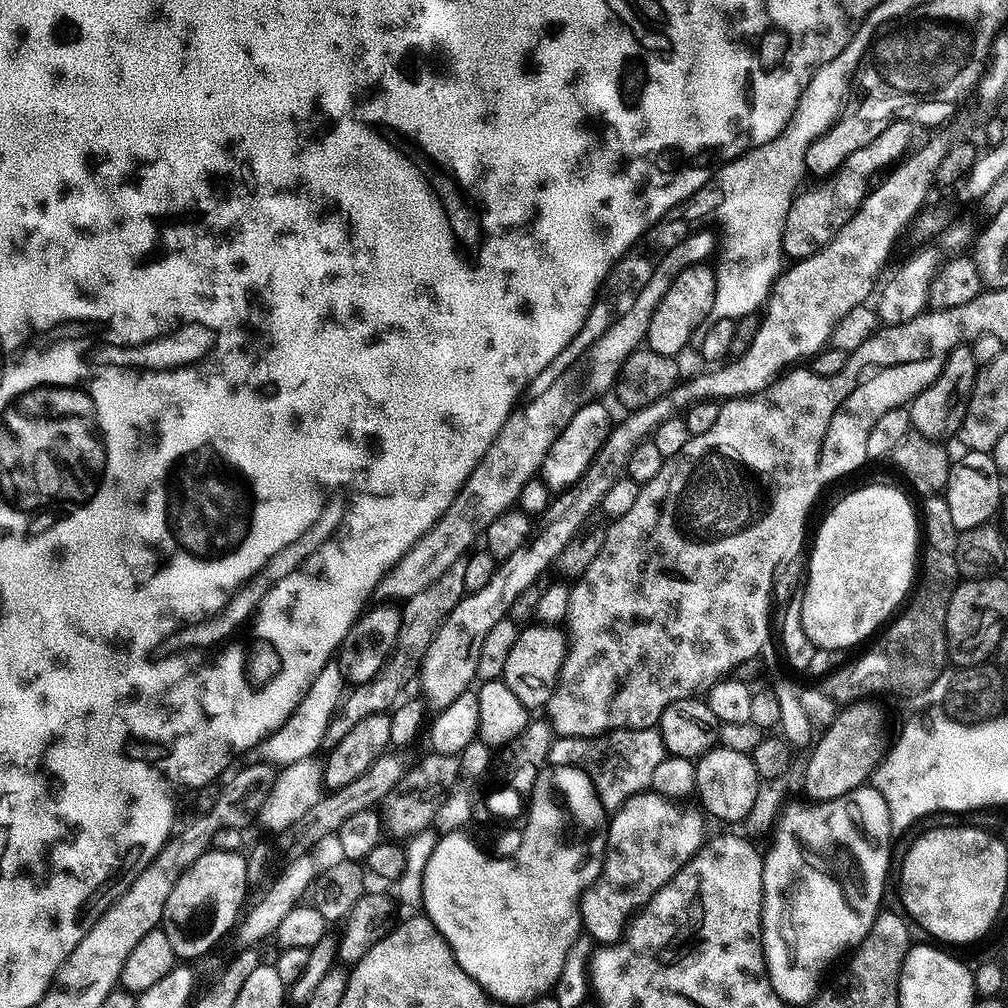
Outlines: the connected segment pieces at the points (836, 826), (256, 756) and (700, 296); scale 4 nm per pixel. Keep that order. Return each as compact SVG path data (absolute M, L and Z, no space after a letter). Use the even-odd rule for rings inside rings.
M875 786L858 788L854 794L849 794L842 798L807 803L788 804L785 806L784 813L781 814L780 821L776 824L776 833L772 836L772 845L769 846L768 852L766 848L766 851L763 853L764 961L768 967L768 977L774 986L774 990L779 994L780 999L784 1001L785 1005L788 1006L792 1006L792 1004L807 1006L815 998L817 992L821 991L822 983L820 984L820 979L823 978L824 971L840 955L843 957L849 950L855 949L856 945L862 942L862 938L866 938L870 926L874 926L874 918L882 911L880 899L884 896L884 883L888 880L888 868L891 869L893 867L892 842L894 833L890 826L890 810L888 809L886 798L882 798L882 794L878 794Z
M329 662L322 666L322 674L314 678L310 690L303 696L287 722L276 732L271 732L260 740L252 749L249 749L246 758L249 763L270 764L272 767L281 768L302 758L317 755L319 748L325 747L324 735L330 726L332 717L336 715L346 695L346 681L339 663Z
M707 263L695 264L682 270L682 274L678 274L678 278L674 278L674 282L670 282L670 290L666 290L662 302L658 302L658 310L654 310L654 314L650 318L647 347L653 348L658 354L679 357L680 351L691 340L693 343L698 329L713 315L717 304L716 274Z

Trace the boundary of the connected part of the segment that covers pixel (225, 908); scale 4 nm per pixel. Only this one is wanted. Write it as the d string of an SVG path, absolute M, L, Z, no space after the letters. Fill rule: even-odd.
M209 850L174 882L170 898L166 898L162 927L177 958L192 962L188 960L206 955L228 931L229 935L237 927L248 896L248 875L248 861L240 852Z

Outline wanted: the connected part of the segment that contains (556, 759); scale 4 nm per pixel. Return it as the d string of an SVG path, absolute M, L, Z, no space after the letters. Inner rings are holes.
M617 728L602 736L556 736L548 751L547 763L581 768L594 782L605 813L611 814L634 794L651 789L654 770L665 755L664 743L656 728Z

